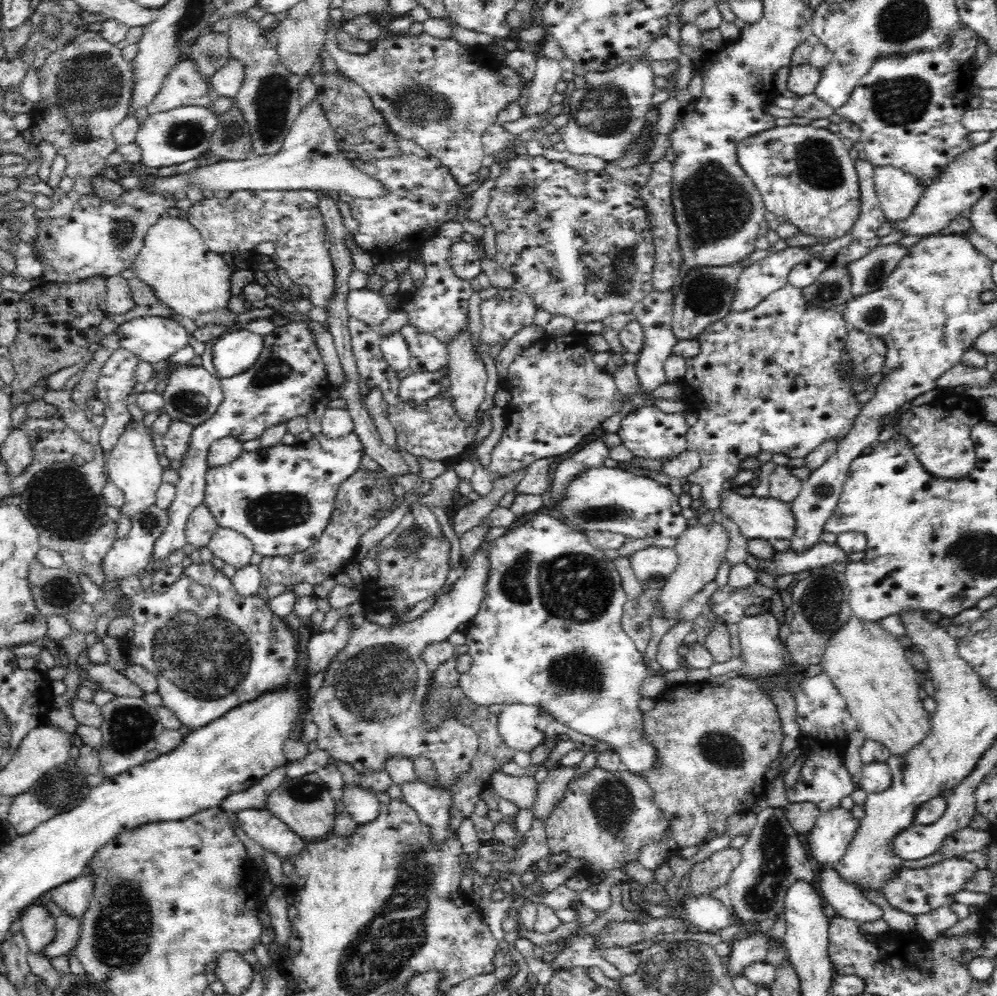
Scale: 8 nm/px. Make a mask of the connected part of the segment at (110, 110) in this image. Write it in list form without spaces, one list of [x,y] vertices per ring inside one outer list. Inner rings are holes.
[[[97,27],[87,28],[64,48],[48,56],[37,70],[41,92],[40,102],[31,110],[32,126],[37,126],[43,137],[42,143],[52,144],[57,154],[67,160],[65,175],[75,179],[76,176],[94,177],[106,166],[108,156],[116,151],[113,140],[113,127],[126,118],[135,83],[131,62],[122,59],[121,49],[102,38]]]

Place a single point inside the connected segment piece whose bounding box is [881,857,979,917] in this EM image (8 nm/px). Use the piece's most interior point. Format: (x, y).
(914, 891)

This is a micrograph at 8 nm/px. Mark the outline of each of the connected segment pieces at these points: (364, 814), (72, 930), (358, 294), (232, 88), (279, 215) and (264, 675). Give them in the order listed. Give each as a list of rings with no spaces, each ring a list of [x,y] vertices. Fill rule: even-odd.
[[[343,784],[340,799],[344,810],[359,826],[372,822],[380,815],[381,802],[370,789]]]
[[[66,913],[60,914],[56,919],[56,930],[52,942],[45,946],[42,953],[50,960],[68,954],[75,950],[80,940],[80,928],[82,928],[82,917],[72,917]]]
[[[368,288],[351,289],[346,306],[349,315],[370,327],[378,328],[391,313],[387,300],[378,291],[368,290]]]
[[[231,56],[209,80],[212,95],[234,99],[242,86],[244,75],[244,63]]]
[[[236,190],[231,193],[229,198],[224,200],[213,197],[212,195],[205,195],[200,202],[192,203],[192,207],[188,210],[188,221],[200,232],[206,247],[217,254],[224,255],[228,253],[232,255],[232,258],[247,254],[251,260],[257,258],[256,247],[262,242],[272,242],[276,248],[276,261],[280,269],[284,269],[290,277],[290,280],[295,286],[300,287],[303,298],[307,298],[314,306],[320,306],[320,308],[328,308],[328,300],[334,296],[334,289],[336,289],[336,272],[334,264],[332,263],[331,253],[327,241],[327,227],[325,226],[325,220],[321,214],[320,208],[318,208],[318,197],[316,191],[251,191],[248,190]]]
[[[211,563],[208,564],[194,564],[184,568],[182,574],[176,579],[176,581],[169,586],[168,591],[163,593],[154,593],[150,588],[143,589],[140,584],[140,578],[138,574],[132,574],[132,576],[126,576],[120,580],[118,584],[118,607],[122,602],[128,602],[131,600],[131,607],[127,615],[134,617],[134,626],[129,635],[123,639],[120,639],[122,645],[124,645],[124,651],[128,655],[128,661],[130,664],[140,664],[144,666],[148,672],[156,675],[158,680],[157,694],[163,701],[163,706],[168,708],[180,721],[181,724],[187,726],[190,729],[202,728],[205,725],[210,724],[214,720],[221,718],[224,714],[227,714],[230,710],[236,709],[242,704],[255,700],[257,697],[270,693],[279,687],[288,685],[291,681],[290,678],[296,668],[296,660],[298,660],[298,650],[296,650],[296,638],[292,633],[292,628],[285,623],[284,619],[276,617],[272,611],[270,611],[270,605],[264,601],[260,595],[242,596],[236,592],[231,579],[226,577],[220,569],[212,567]]]

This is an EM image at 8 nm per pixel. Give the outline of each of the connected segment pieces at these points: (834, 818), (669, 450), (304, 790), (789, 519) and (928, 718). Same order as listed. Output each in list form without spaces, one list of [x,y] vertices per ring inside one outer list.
[[[838,805],[828,812],[821,812],[815,826],[807,834],[806,848],[813,858],[820,863],[820,870],[834,867],[842,860],[848,844],[859,828],[850,810],[845,810]]]
[[[654,405],[642,406],[629,412],[621,420],[617,433],[621,444],[628,448],[633,456],[666,462],[687,449],[687,432],[690,427],[684,419],[684,412],[664,413]]]
[[[315,772],[298,778],[286,777],[268,796],[266,808],[298,836],[322,839],[331,834],[335,826],[336,801],[333,792]]]
[[[732,489],[728,491],[722,490],[720,492],[720,509],[723,516],[731,518],[738,524],[741,533],[747,539],[764,539],[771,542],[776,538],[791,540],[791,536],[796,530],[796,521],[794,521],[791,502],[776,500],[771,496],[742,496]]]
[[[852,615],[848,622],[842,624],[830,636],[820,662],[823,672],[844,696],[848,711],[857,723],[857,729],[864,732],[867,740],[888,748],[891,755],[908,755],[908,752],[927,738],[932,729],[932,716],[924,709],[923,702],[918,697],[919,684],[916,681],[918,671],[910,664],[905,650],[906,648],[900,645],[898,637],[886,632],[878,621],[864,621]]]

